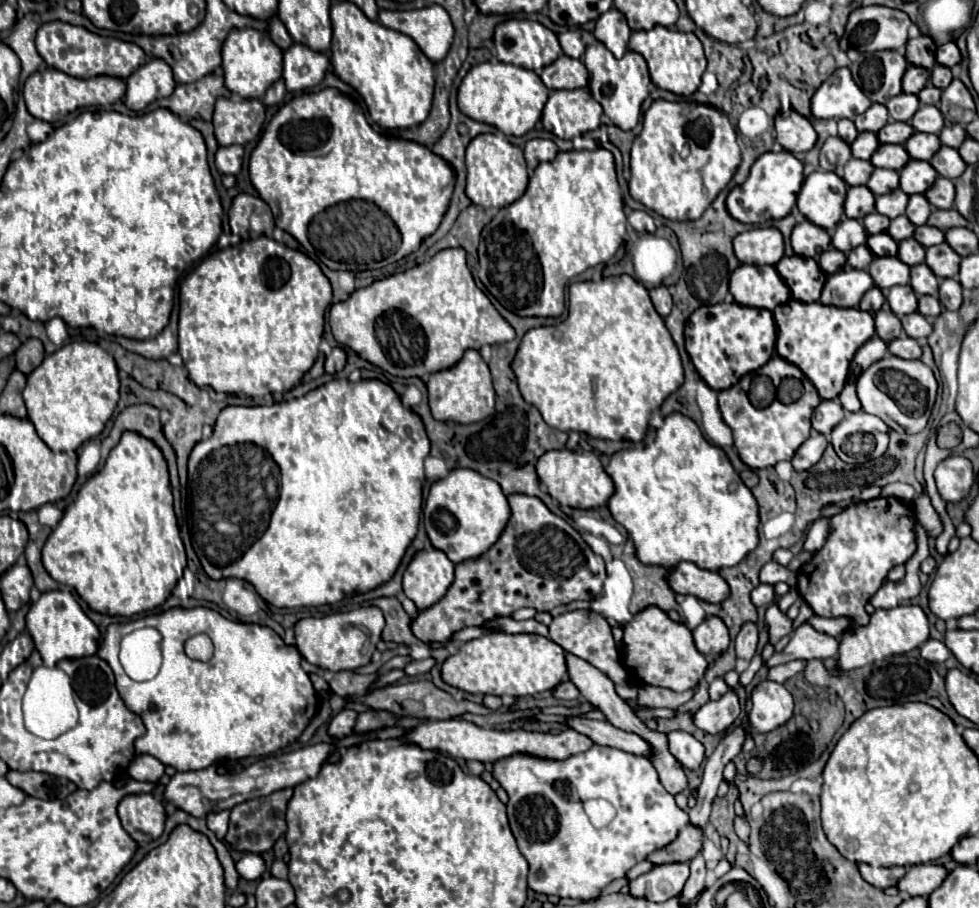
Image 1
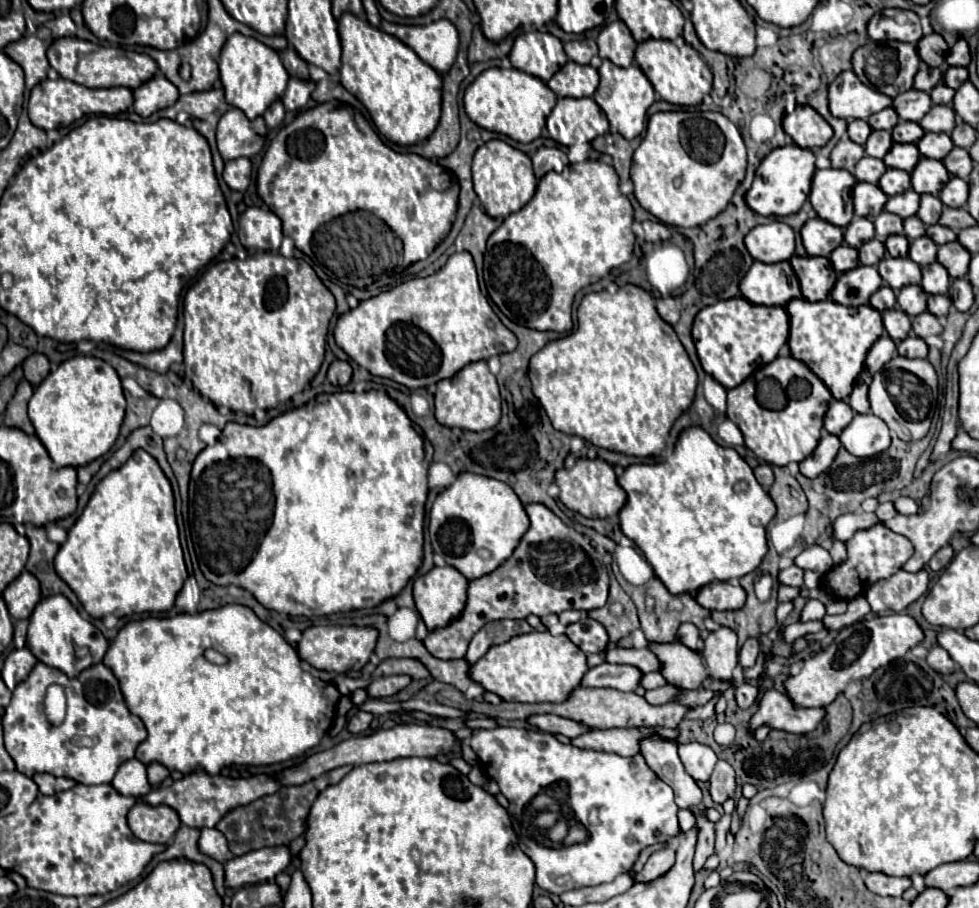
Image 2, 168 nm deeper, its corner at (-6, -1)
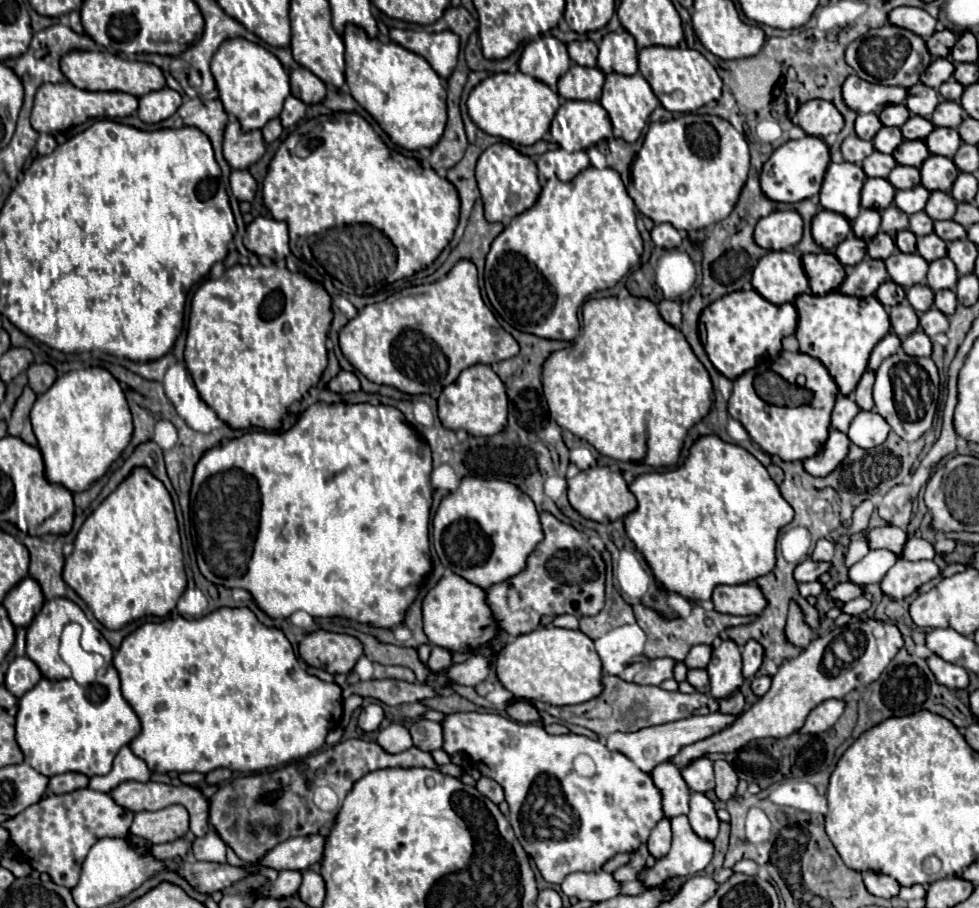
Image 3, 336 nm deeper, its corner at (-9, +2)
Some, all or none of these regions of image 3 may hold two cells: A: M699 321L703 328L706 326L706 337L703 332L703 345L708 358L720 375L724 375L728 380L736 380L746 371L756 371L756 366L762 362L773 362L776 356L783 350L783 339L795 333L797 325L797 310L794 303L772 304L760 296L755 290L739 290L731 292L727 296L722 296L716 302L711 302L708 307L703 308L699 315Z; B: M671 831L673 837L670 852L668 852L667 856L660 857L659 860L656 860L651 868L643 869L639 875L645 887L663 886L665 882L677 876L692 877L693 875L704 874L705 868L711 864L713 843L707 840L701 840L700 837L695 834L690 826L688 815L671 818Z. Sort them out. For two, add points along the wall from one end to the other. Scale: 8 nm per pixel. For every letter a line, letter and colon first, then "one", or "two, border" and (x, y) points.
A: one
B: one

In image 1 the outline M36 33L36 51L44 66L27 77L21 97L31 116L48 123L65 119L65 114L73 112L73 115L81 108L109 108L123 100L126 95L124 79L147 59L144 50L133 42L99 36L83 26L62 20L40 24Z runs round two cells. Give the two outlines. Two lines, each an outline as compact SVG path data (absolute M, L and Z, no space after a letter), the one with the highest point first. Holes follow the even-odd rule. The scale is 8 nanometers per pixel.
M62 20L40 24L36 33L36 51L44 66L56 68L75 78L90 78L90 76L104 74L126 79L147 59L144 50L133 42L120 40L120 37L99 36L83 26L76 26Z
M43 66L27 77L22 93L21 97L24 98L29 114L35 119L52 123L67 118L65 114L69 112L73 112L71 115L75 114L81 108L109 108L125 98L126 83L122 78L104 74L90 78L75 78L56 68Z

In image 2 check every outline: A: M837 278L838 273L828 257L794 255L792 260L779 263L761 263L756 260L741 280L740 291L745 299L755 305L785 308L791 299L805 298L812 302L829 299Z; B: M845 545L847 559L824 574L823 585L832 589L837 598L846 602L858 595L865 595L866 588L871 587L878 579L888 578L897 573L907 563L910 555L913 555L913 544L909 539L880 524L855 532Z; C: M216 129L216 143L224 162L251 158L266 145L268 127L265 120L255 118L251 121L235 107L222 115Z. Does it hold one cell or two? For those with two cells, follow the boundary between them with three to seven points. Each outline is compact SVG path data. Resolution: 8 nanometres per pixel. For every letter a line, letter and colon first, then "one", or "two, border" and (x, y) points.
A: two, border (790, 260), (790, 265), (798, 279), (802, 297)
B: one
C: one

